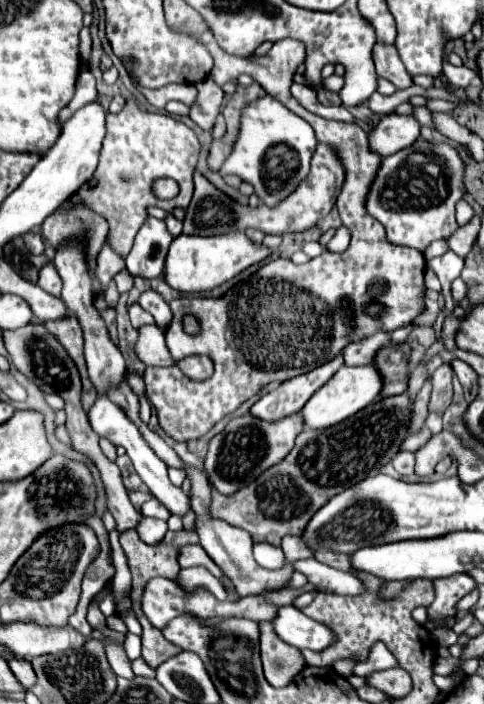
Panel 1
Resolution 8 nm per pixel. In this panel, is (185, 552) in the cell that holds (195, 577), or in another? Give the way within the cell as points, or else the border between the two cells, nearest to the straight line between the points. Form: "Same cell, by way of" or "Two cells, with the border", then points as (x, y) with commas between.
Two cells, with the border (181, 569), (203, 566), (204, 568), (206, 568), (206, 570), (209, 570), (222, 583), (222, 586), (226, 587)

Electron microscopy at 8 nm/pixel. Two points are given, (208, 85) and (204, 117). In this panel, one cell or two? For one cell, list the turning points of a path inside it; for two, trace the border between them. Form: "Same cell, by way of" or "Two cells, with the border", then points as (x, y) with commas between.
Same cell, by way of (210, 118)

